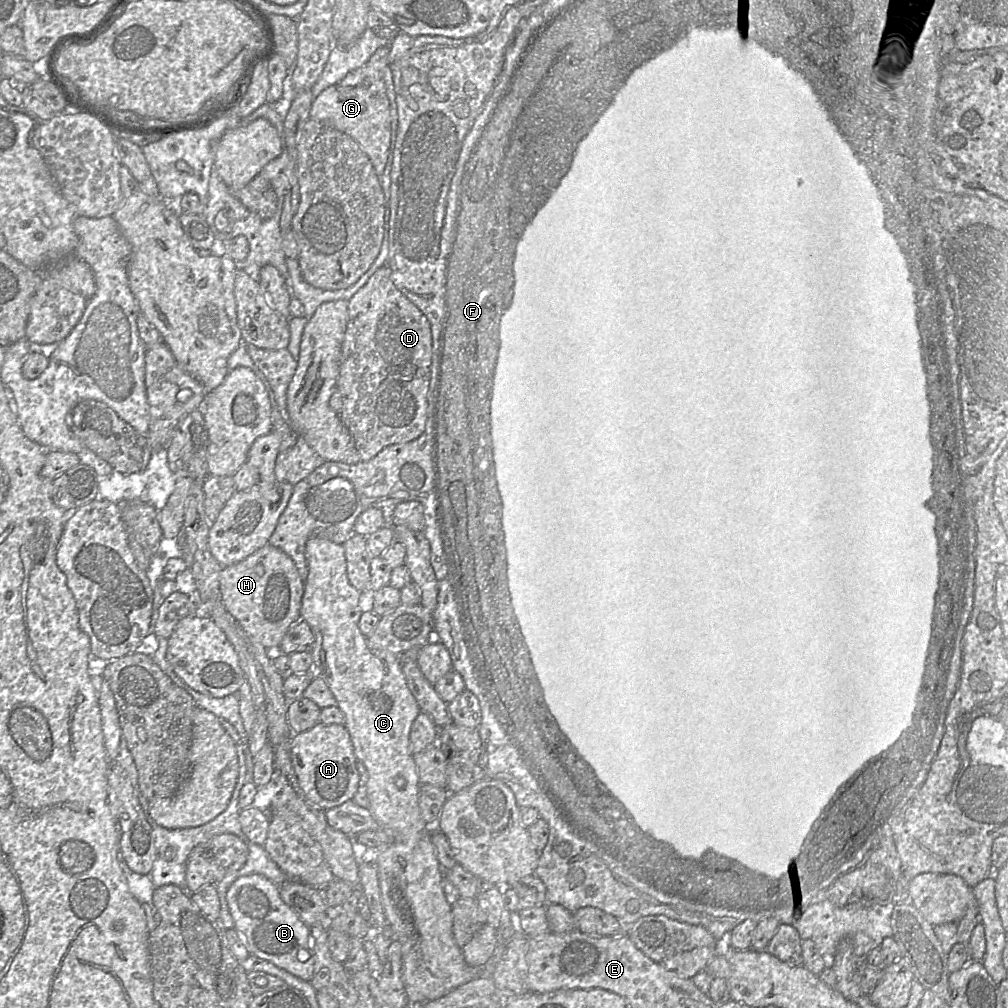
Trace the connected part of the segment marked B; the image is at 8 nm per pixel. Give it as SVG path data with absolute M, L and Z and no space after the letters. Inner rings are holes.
M262 875L238 878L226 894L234 929L242 936L251 955L269 961L294 976L310 982L314 973L315 938L310 928L280 897L278 885ZM305 949L310 958L300 962L298 952Z

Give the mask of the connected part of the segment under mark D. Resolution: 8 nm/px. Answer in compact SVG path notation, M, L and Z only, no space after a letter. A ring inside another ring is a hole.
M384 265L348 302L348 322L337 381L337 392L342 401L339 418L351 435L361 462L370 461L388 446L408 443L421 435L430 396L436 389L431 363L430 324L424 314L395 287L391 270Z

